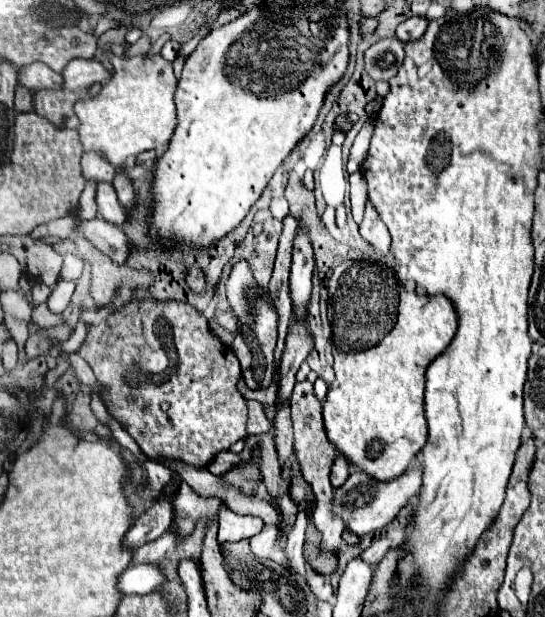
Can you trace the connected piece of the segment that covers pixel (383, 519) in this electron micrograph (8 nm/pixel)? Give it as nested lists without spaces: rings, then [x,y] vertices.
[[[413,463],[403,475],[399,475],[391,481],[379,483],[377,479],[371,479],[371,475],[359,471],[359,469],[351,469],[351,475],[345,481],[345,485],[335,491],[333,511],[345,521],[345,527],[351,529],[355,535],[365,535],[365,533],[383,529],[397,517],[397,513],[409,503],[411,497],[419,495],[421,475],[423,475],[421,471],[423,471],[423,467],[419,463]]]

